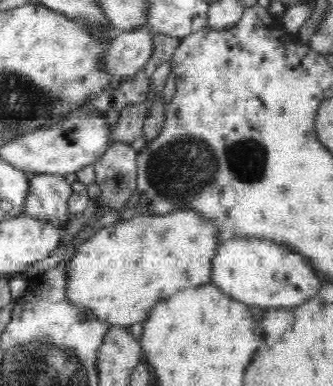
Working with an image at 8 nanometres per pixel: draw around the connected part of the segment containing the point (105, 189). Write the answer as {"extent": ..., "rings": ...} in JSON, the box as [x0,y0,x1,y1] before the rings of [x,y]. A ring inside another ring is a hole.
{"extent":[93,143,137,210],"rings":[[[114,143],[93,165],[106,210],[122,210],[137,189],[137,150],[132,144]]]}

